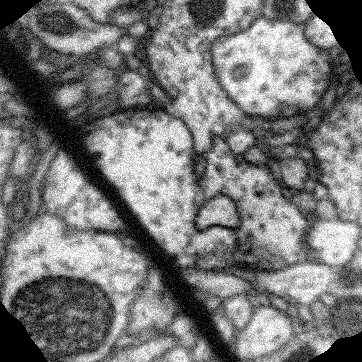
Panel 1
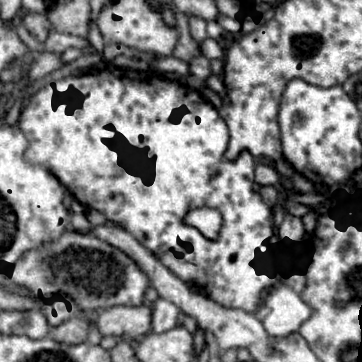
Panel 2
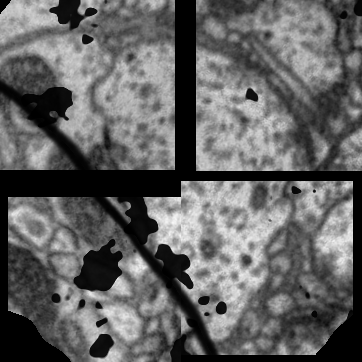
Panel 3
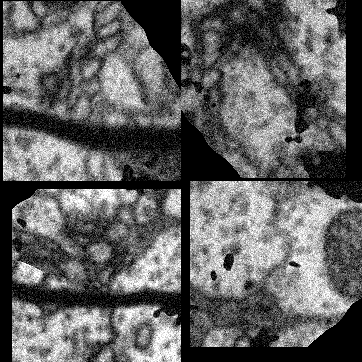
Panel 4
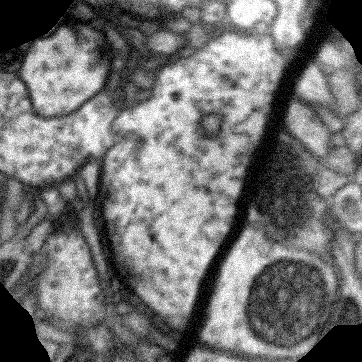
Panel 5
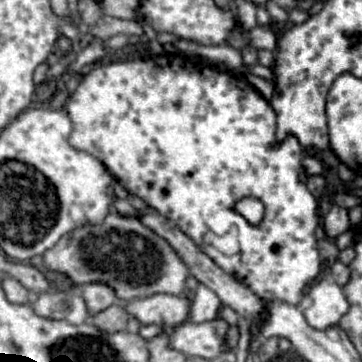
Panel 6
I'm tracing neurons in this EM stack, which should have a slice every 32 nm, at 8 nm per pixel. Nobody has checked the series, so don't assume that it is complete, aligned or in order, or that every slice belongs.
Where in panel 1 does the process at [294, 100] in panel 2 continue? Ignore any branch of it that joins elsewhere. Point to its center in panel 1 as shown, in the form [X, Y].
[267, 66]

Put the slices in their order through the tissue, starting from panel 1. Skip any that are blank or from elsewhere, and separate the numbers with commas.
1, 2, 6, 5, 3, 4

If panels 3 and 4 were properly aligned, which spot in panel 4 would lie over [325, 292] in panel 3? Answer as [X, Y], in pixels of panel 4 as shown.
[60, 257]

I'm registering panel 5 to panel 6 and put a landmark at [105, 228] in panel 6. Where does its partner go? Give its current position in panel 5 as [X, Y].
[263, 214]

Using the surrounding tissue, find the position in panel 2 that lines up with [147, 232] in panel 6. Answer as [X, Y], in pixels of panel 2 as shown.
[104, 246]

